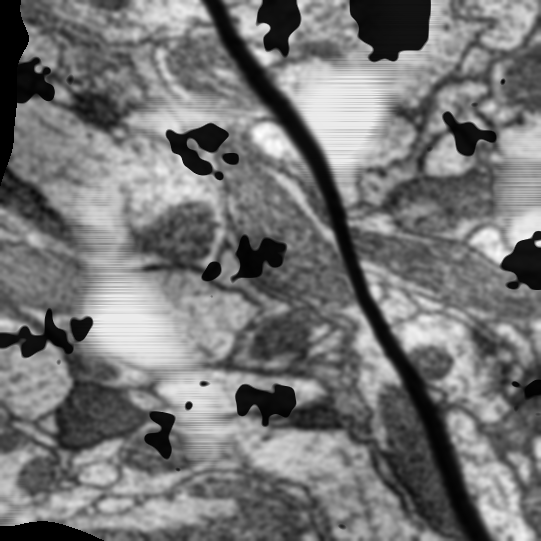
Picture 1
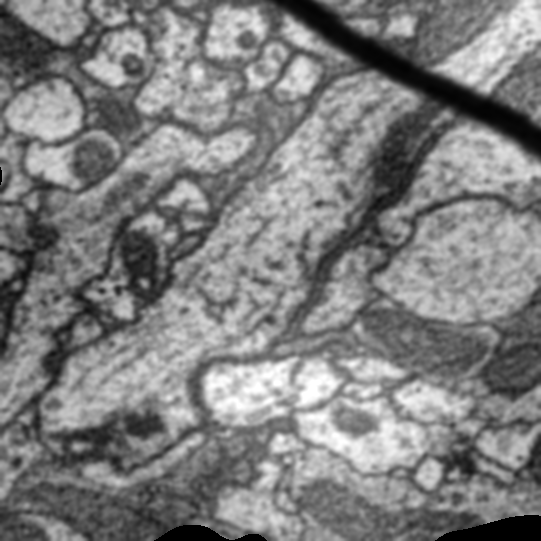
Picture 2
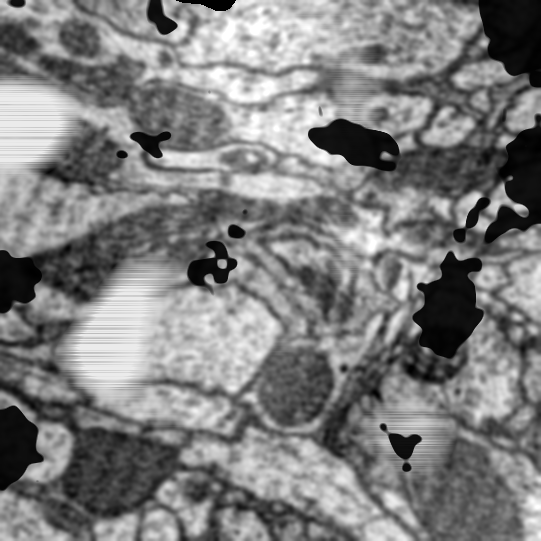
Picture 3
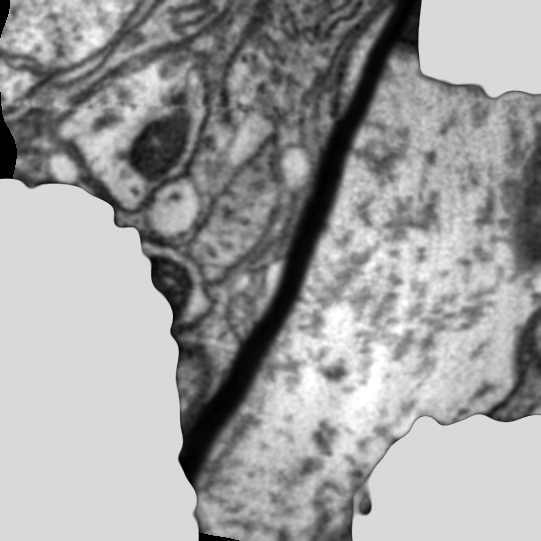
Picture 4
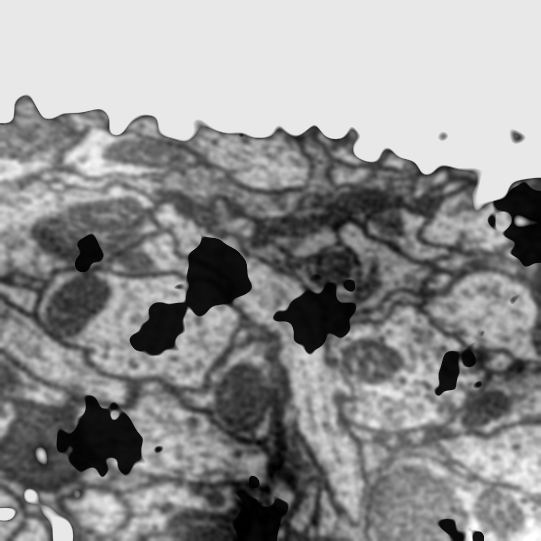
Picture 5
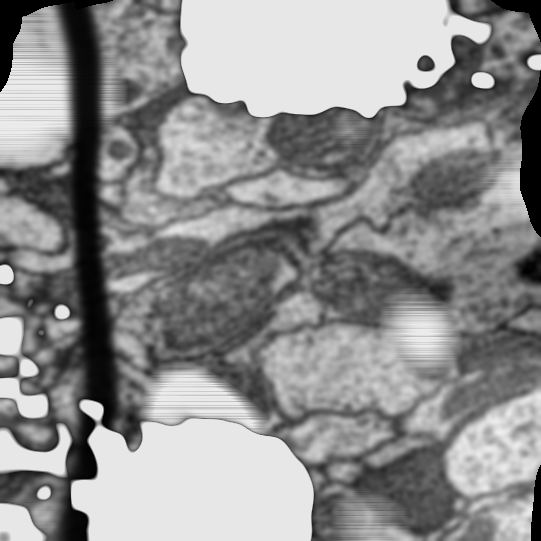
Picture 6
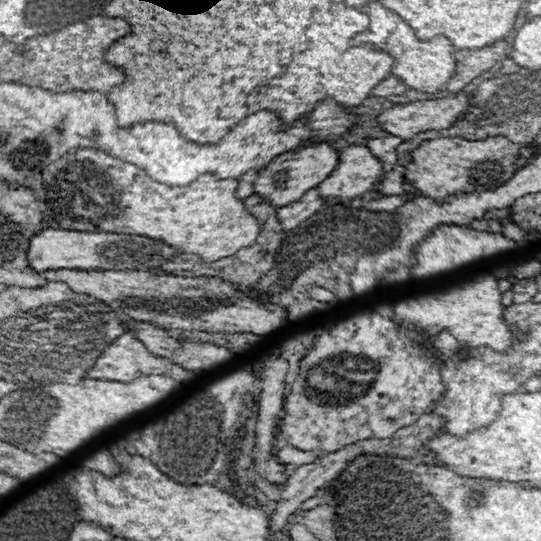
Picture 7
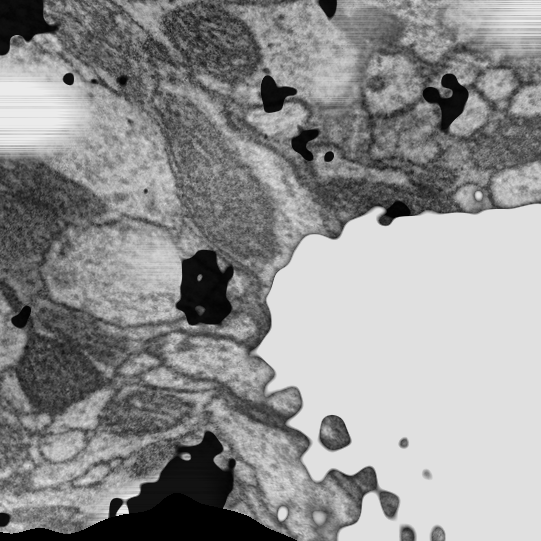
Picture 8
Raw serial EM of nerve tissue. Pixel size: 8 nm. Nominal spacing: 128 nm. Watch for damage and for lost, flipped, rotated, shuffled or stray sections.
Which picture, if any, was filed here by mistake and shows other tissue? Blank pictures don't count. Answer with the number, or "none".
4

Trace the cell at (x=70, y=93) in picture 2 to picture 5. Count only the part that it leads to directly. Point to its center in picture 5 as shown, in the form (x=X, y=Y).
(x=478, y=218)

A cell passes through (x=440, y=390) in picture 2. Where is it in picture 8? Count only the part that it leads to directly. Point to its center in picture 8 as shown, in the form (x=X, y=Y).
(x=85, y=413)

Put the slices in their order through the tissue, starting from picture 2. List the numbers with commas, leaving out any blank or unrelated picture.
2, 8, 1, 6, 3, 7, 5

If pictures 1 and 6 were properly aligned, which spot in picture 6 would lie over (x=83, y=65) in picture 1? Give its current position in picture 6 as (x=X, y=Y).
(x=466, y=139)

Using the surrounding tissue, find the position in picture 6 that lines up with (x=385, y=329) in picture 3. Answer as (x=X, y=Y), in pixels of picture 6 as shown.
(x=126, y=355)

